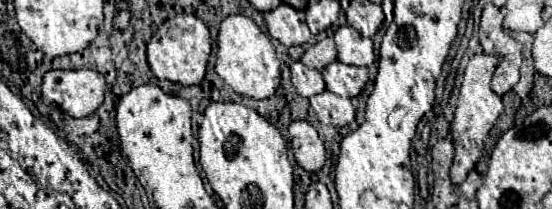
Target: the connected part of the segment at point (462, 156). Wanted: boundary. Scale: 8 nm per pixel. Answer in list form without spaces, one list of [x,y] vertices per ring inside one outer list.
[[[485,53],[473,55],[467,63],[463,85],[461,85],[461,95],[459,95],[459,105],[457,105],[457,111],[455,111],[455,121],[451,125],[455,159],[453,159],[449,175],[451,175],[451,181],[455,185],[463,183],[467,173],[475,167],[477,159],[483,153],[483,143],[485,143],[491,127],[495,125],[497,117],[503,113],[501,97],[497,93],[493,93],[493,89],[491,89],[491,77],[493,77],[493,71],[495,71],[497,63],[499,63],[499,59],[495,59],[493,55],[485,55]]]

